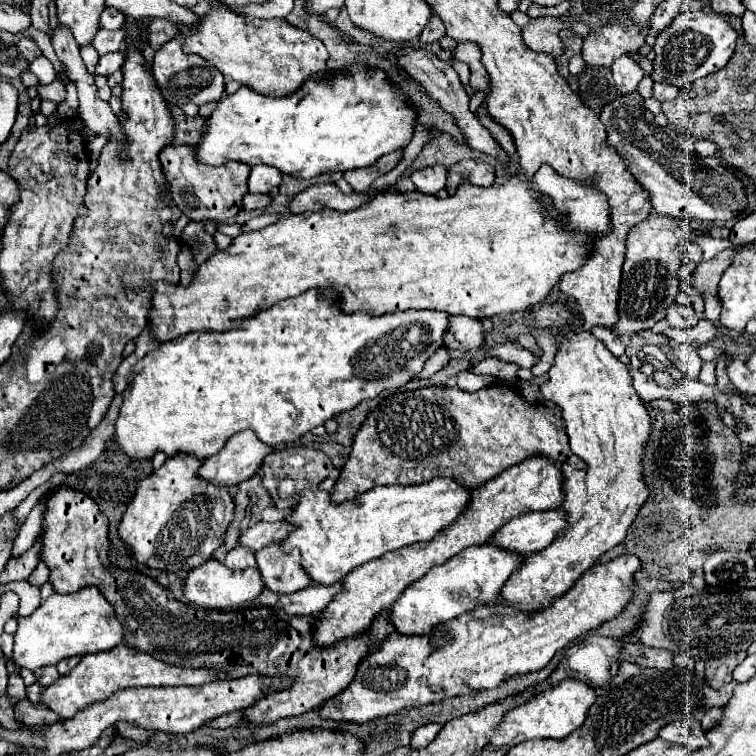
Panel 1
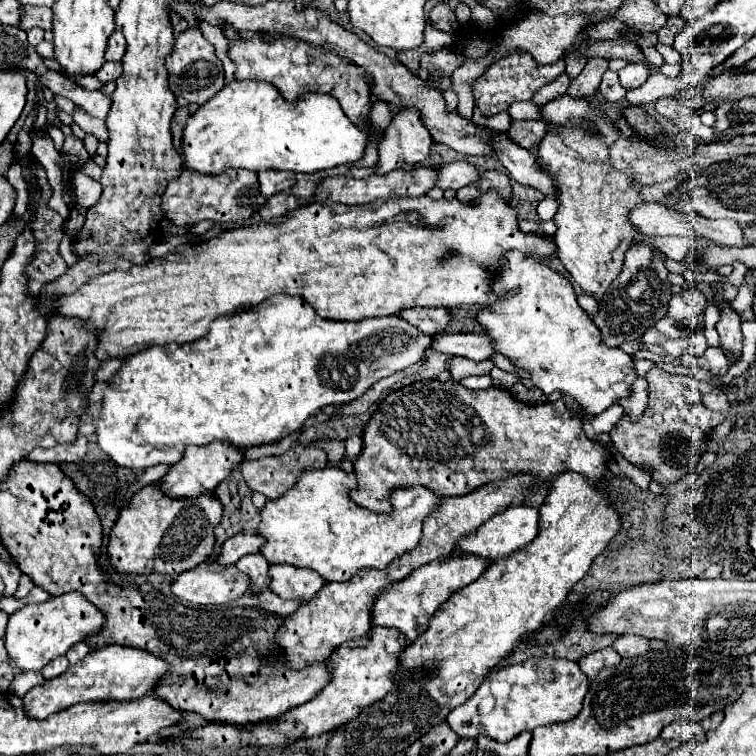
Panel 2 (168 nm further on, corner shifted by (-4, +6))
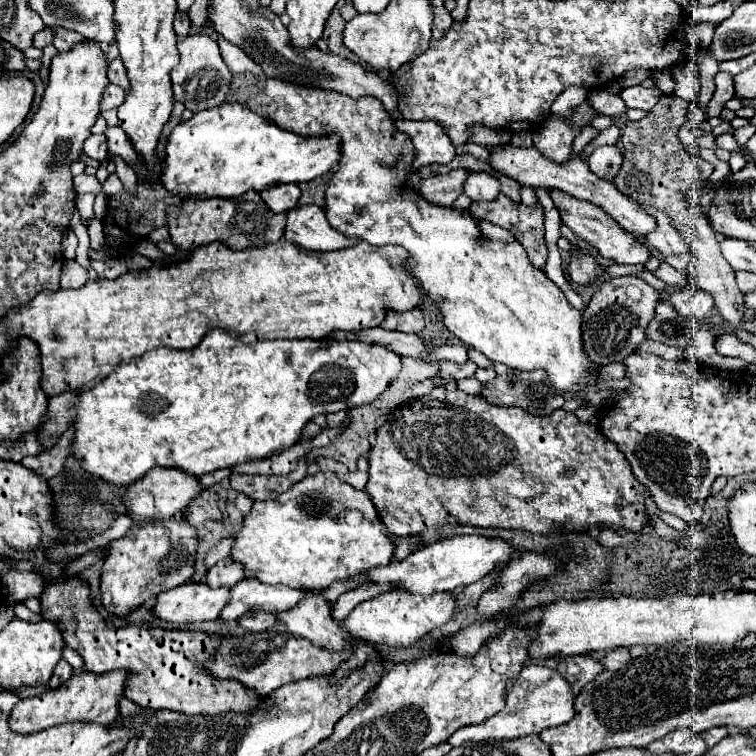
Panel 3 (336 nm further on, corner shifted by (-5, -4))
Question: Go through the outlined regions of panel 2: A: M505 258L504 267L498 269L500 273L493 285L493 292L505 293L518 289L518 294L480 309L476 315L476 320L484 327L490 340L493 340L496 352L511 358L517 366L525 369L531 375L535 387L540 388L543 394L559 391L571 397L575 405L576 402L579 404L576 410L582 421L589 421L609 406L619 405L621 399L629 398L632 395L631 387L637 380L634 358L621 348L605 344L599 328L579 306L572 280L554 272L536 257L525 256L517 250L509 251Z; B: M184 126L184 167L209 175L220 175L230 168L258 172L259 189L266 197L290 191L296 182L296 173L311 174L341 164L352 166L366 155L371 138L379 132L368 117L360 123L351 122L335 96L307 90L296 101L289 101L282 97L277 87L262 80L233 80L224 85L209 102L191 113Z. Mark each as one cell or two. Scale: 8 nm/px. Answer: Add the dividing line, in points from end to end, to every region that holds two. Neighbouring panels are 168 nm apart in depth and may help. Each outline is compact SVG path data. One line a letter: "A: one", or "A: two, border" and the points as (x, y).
A: one
B: two, border (258, 173), (261, 170), (273, 169), (290, 170), (294, 174)

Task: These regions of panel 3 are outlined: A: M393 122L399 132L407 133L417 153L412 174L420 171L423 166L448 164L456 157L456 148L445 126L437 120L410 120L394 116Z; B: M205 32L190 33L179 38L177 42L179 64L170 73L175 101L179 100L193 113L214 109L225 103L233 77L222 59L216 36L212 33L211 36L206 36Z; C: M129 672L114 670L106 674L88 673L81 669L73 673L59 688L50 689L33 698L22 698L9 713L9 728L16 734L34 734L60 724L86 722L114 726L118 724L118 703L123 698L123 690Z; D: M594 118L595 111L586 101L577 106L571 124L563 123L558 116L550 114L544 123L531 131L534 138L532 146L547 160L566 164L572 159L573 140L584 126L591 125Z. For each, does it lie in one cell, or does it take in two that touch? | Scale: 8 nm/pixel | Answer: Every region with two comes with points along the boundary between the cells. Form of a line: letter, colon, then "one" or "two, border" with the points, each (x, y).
A: one
B: one
C: one
D: one

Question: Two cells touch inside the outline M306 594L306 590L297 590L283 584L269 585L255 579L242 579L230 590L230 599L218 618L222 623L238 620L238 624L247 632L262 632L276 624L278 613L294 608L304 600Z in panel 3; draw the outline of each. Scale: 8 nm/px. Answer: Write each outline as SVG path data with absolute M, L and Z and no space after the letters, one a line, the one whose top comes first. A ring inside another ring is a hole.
M242 579L230 590L230 599L218 616L222 623L237 621L250 611L269 614L291 610L306 597L306 590L283 584L269 585L255 579Z
M250 611L243 614L238 620L238 624L247 632L262 632L272 628L276 624L277 615L269 614L263 611Z

